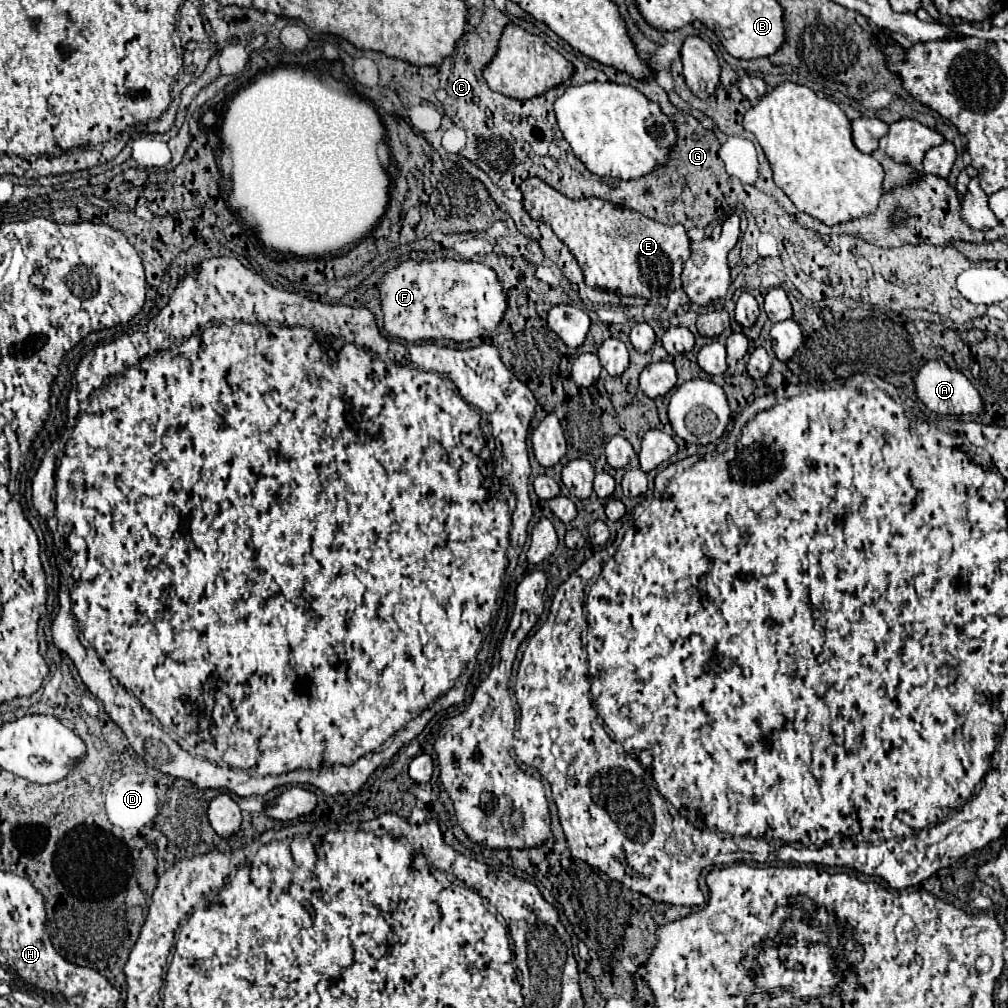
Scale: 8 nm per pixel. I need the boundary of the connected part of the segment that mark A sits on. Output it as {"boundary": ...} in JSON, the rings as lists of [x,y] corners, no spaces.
{"boundary":[[[925,360],[925,364],[915,374],[915,394],[931,412],[943,416],[961,416],[961,414],[981,416],[985,412],[985,400],[981,398],[977,388],[965,378],[963,372],[949,368],[943,360]]]}

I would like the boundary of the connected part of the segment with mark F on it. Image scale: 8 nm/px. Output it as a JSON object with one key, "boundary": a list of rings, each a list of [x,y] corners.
{"boundary":[[[439,258],[433,262],[417,262],[417,260],[405,260],[399,266],[385,272],[385,276],[379,282],[379,300],[381,300],[381,312],[383,312],[383,328],[389,336],[417,342],[417,340],[453,340],[457,344],[469,342],[473,338],[481,338],[485,332],[495,332],[501,324],[509,304],[507,294],[497,278],[495,270],[487,268],[481,262],[465,262],[465,260],[453,260],[453,258]]]}

